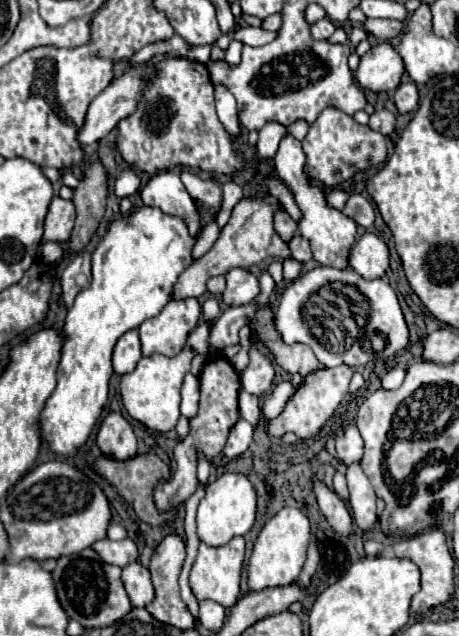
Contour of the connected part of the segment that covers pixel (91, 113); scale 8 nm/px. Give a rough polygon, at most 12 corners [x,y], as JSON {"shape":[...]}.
{"shape":[[149,64],[131,66],[91,104],[77,140],[107,136],[135,112]]}

